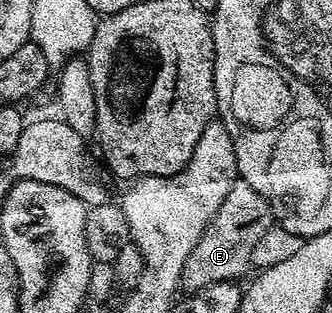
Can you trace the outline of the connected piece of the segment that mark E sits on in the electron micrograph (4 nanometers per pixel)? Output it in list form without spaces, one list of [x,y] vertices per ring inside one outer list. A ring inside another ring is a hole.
[[[236,180],[234,187],[225,195],[225,203],[217,207],[217,215],[205,227],[201,239],[197,239],[197,247],[189,251],[189,259],[185,259],[182,284],[188,290],[204,289],[213,283],[240,280],[246,269],[252,268],[253,249],[261,240],[261,235],[273,225],[273,214],[267,198],[263,197],[249,183]]]

